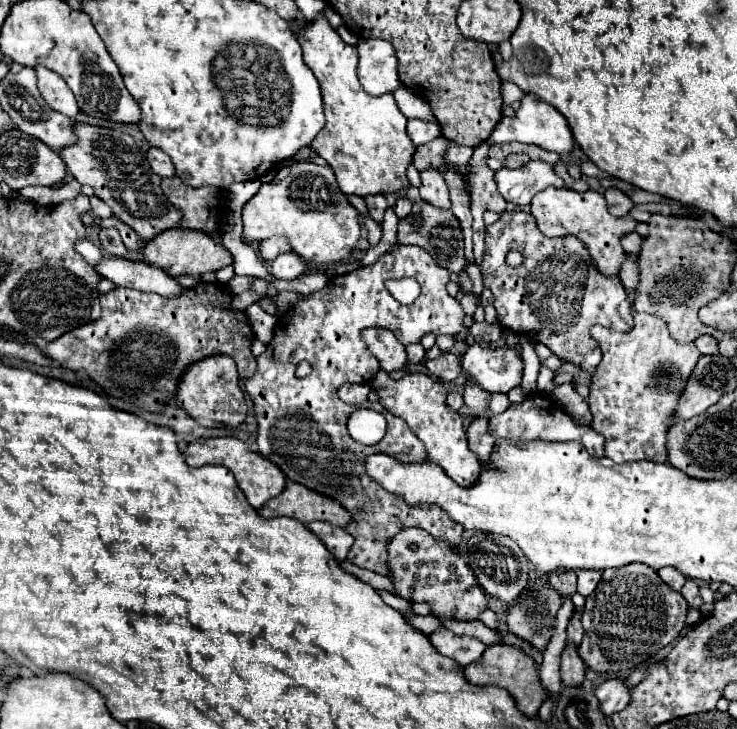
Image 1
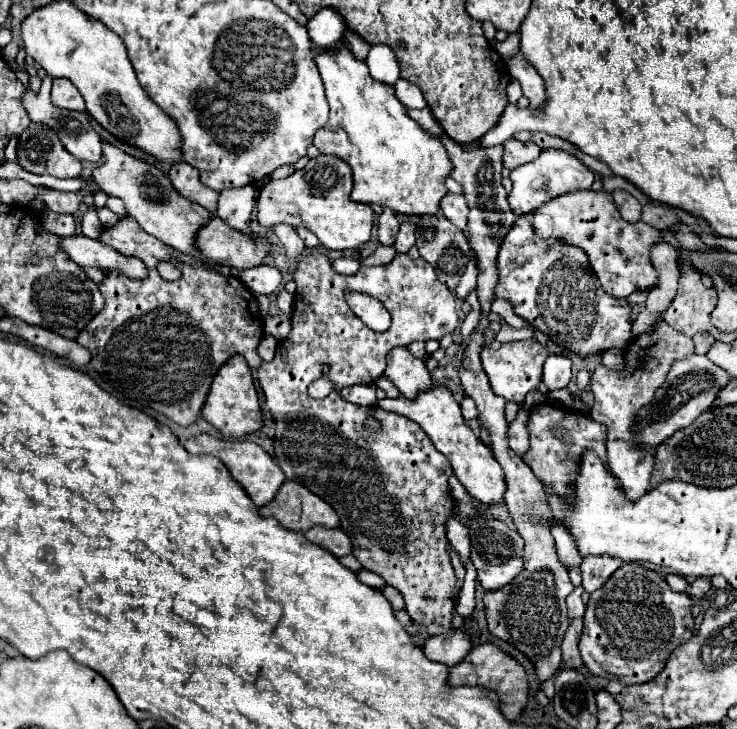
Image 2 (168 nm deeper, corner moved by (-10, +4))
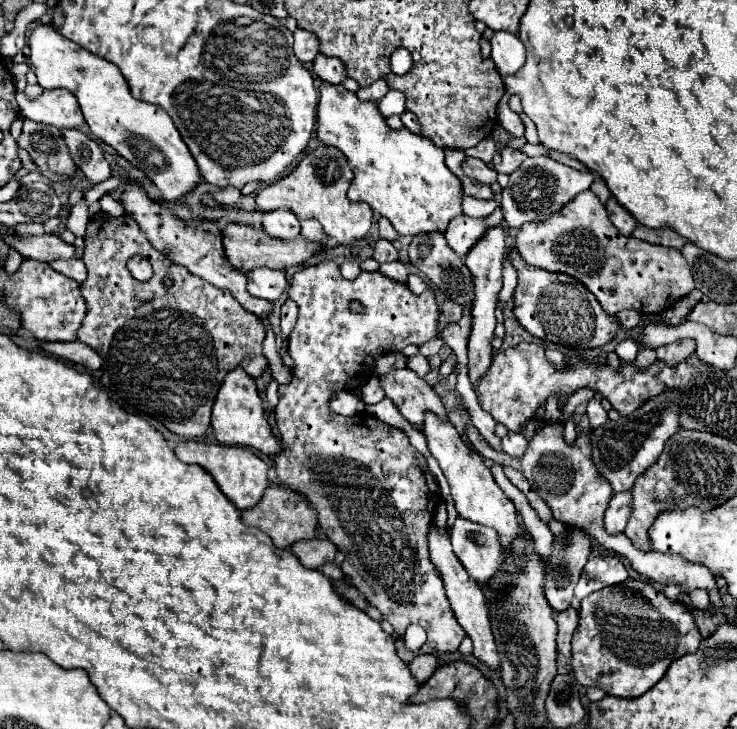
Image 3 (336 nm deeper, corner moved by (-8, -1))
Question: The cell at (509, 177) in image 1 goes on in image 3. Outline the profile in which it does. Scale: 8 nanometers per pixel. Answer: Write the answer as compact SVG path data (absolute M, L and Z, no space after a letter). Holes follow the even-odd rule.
M548 156L526 158L516 172L510 174L510 184L502 190L502 212L504 222L512 228L520 228L524 222L542 220L558 212L576 194L590 188L594 176L592 172L580 172L566 164L560 164Z

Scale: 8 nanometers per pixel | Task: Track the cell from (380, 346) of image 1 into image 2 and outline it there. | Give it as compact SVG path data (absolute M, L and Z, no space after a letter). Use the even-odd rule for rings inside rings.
M396 347L388 353L384 377L394 383L402 397L414 399L418 393L434 387L430 371L422 359L416 359L406 347Z

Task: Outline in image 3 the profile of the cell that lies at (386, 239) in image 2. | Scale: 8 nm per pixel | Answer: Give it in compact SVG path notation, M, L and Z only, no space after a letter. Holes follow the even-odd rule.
M380 238L380 240L376 242L376 246L374 246L374 256L372 256L372 258L378 260L380 264L384 264L384 262L394 262L394 260L398 258L398 250L394 248L394 244L392 244L390 240Z

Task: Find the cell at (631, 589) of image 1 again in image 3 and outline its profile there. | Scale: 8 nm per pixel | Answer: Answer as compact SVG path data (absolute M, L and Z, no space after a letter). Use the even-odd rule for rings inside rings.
M626 580L582 600L570 666L582 686L602 688L610 696L638 698L664 676L676 658L696 652L700 640L692 612L684 602L666 598L644 580Z

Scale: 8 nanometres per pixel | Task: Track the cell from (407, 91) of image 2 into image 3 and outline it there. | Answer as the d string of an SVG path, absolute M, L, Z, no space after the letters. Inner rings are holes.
M390 90L382 100L380 100L380 112L382 116L392 116L392 114L402 114L406 110L406 96L398 90Z

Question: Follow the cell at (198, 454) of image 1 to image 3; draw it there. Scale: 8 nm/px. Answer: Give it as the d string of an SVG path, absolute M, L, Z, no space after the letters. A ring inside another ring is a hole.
M188 440L188 442L180 442L174 448L174 452L182 462L200 464L204 470L208 470L212 474L212 478L216 480L216 484L220 486L220 490L240 510L254 508L254 504L260 502L260 498L264 496L264 490L268 488L268 464L248 448L204 444L204 442Z

